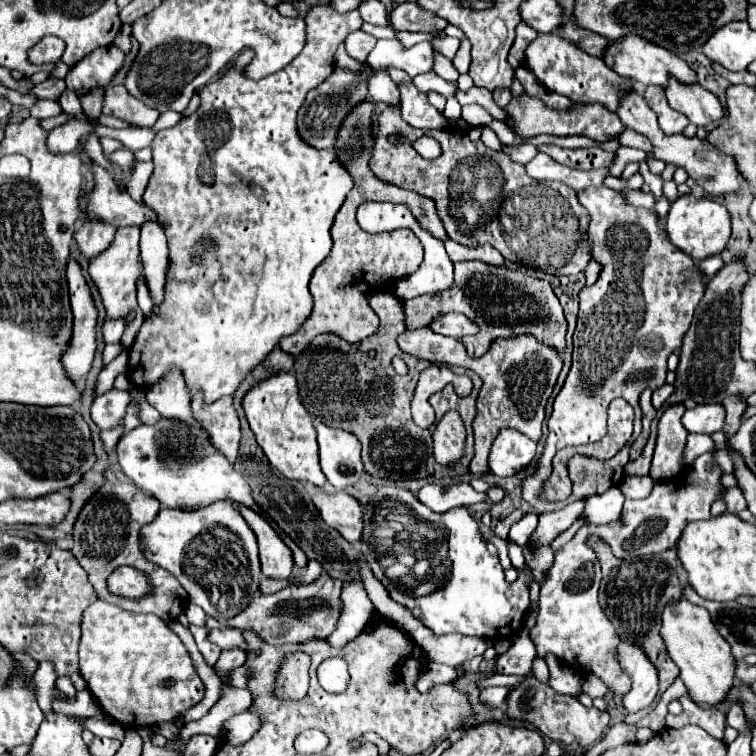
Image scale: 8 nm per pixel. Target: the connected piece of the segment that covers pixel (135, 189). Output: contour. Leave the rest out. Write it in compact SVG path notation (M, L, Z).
M147 161L147 163L135 163L129 177L127 177L127 193L135 199L135 201L143 201L141 195L145 191L145 185L149 181L153 173L153 161Z

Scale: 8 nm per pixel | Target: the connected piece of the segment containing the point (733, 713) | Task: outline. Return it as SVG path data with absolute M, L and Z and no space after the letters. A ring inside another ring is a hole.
M733 703L729 713L727 713L727 725L737 729L737 731L745 731L747 729L747 723L745 723L745 715L743 715L743 709L741 709L741 703Z

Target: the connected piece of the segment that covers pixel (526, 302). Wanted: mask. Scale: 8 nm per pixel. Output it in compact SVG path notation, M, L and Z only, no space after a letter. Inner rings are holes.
M483 261L455 263L455 283L447 291L437 295L421 295L421 297L403 301L403 305L405 305L407 329L429 327L433 319L449 311L465 313L481 329L475 335L475 345L471 345L473 337L461 339L471 357L483 357L495 339L517 337L517 335L533 335L537 341L555 349L559 355L563 355L565 351L567 321L549 281L531 277L519 269L513 271L505 265L495 267Z

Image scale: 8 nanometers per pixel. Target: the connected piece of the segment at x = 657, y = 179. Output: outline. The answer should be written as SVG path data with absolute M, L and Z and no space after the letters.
M643 161L643 163L639 163L641 165L641 169L639 169L639 173L643 175L643 179L645 179L645 183L651 187L651 191L655 193L655 199L659 199L661 195L663 195L663 177L661 175L653 175L651 171L649 171L649 167L647 167L647 161Z

